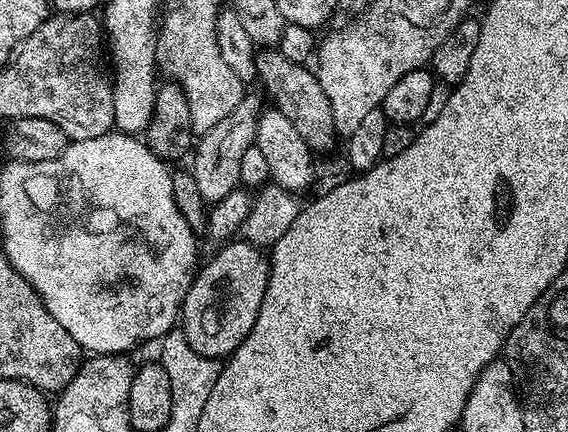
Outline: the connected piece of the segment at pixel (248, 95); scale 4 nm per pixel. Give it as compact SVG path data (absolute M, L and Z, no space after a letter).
M251 91L244 92L241 103L237 103L237 107L233 107L233 111L229 111L229 115L221 119L221 123L198 138L189 168L193 179L197 179L197 187L208 206L218 205L221 199L225 199L225 195L240 188L241 155L245 155L247 148L255 143L260 112L258 95Z

